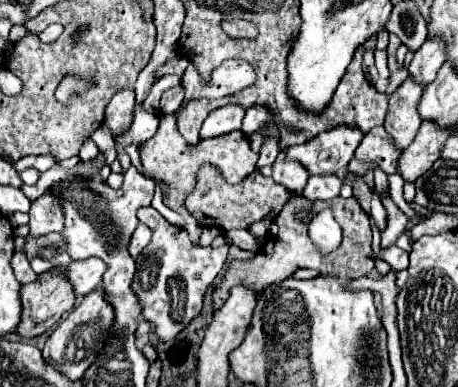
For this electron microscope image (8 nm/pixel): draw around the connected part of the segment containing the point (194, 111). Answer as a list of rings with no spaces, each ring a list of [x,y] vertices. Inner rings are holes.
[[[200,99],[188,103],[186,109],[178,115],[178,131],[188,145],[196,145],[200,141],[200,127],[210,111],[212,111],[212,101]]]

